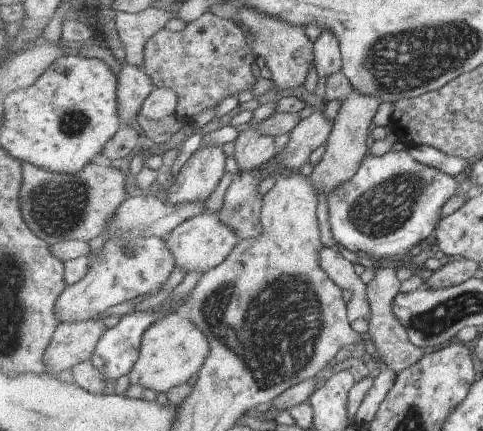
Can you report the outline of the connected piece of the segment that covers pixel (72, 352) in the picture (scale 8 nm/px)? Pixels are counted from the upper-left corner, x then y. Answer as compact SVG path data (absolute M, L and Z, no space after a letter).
M97 318L58 324L58 330L44 356L46 375L56 378L82 362L92 361L100 339L107 330L104 320Z

